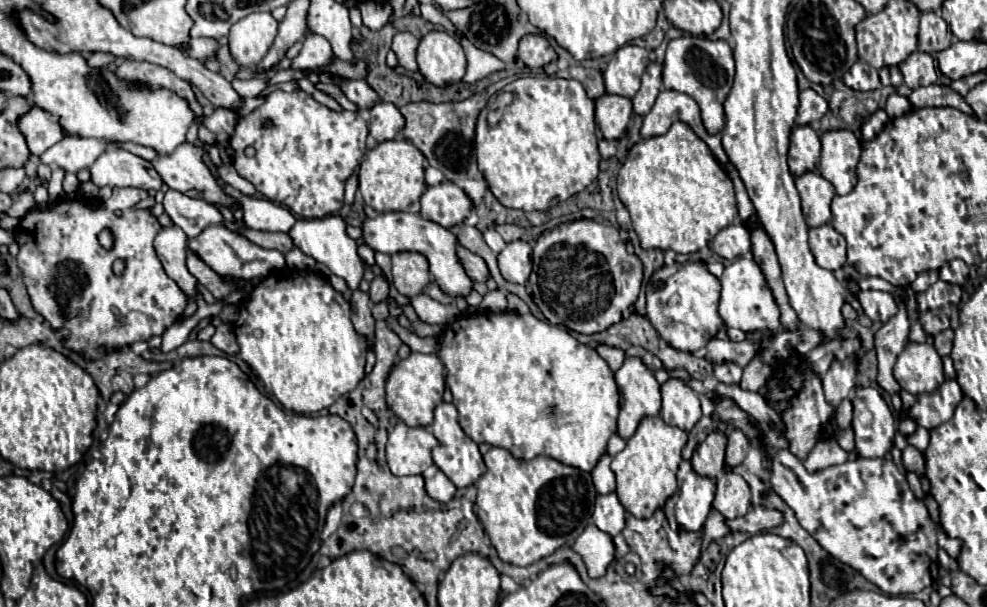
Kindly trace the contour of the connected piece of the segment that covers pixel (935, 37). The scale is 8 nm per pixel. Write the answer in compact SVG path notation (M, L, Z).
M923 12L919 26L919 52L935 54L945 50L951 42L953 32L945 24L945 20L933 12Z

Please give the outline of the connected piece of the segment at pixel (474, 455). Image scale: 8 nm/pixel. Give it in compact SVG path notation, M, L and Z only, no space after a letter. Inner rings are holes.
M441 402L435 408L435 422L431 424L433 428L433 436L439 440L439 444L433 448L433 462L435 466L457 486L471 486L487 468L483 462L483 456L479 452L479 446L461 430L459 422L457 422L457 408L453 404Z

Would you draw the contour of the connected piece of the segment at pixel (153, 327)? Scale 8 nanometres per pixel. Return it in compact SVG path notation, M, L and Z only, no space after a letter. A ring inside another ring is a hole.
M61 200L55 208L49 210L31 210L27 212L27 222L21 222L21 232L17 242L21 246L17 262L23 270L23 278L31 296L35 310L51 324L51 328L67 326L71 336L65 340L67 348L79 350L87 358L99 358L101 352L109 352L113 348L129 346L137 340L149 340L151 336L161 336L169 326L173 326L187 308L185 292L165 274L155 250L153 238L159 232L161 224L149 210L129 208L121 216L107 208L105 202L81 202L81 200ZM29 214L41 214L41 220L29 226ZM101 228L109 228L113 234L113 246L107 250L97 242L97 234ZM117 258L125 260L123 276L115 276L111 266Z

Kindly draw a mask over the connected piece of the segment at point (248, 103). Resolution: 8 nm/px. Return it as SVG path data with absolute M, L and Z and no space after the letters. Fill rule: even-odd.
M243 98L241 102L241 108L235 112L239 117L246 116L250 114L253 110L261 106L265 102L266 98Z

